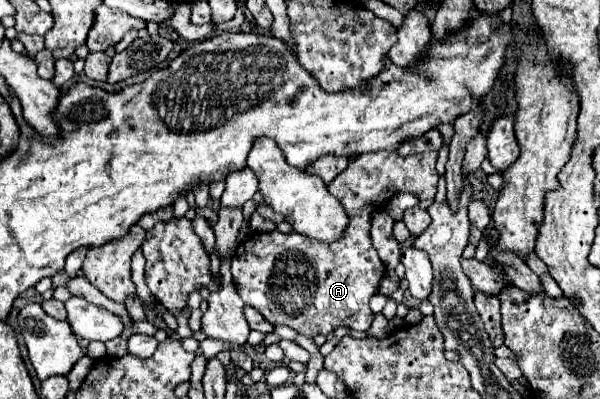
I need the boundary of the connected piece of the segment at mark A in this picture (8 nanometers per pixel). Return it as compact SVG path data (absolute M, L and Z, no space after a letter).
M369 152L363 156L357 156L349 162L347 170L341 172L327 188L329 192L343 204L349 224L347 232L327 244L327 246L315 246L315 240L299 234L299 232L267 232L267 234L253 234L249 236L239 248L231 262L231 272L235 282L239 284L239 296L247 306L257 308L265 320L269 320L273 326L291 326L303 336L317 336L317 334L329 334L339 326L347 326L351 330L365 332L369 330L373 322L373 312L369 310L369 298L379 290L379 280L383 278L385 266L379 260L371 236L369 236L369 224L371 214L377 208L383 208L395 194L399 192L413 192L419 200L433 200L437 192L437 170L435 170L437 152L423 152L423 154L411 154L411 156L399 156L397 152Z

